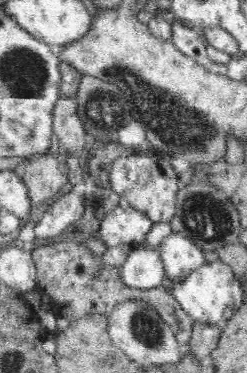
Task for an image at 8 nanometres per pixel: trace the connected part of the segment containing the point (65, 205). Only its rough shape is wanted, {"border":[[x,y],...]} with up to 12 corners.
{"border":[[71,188],[34,226],[35,240],[52,241],[78,222],[86,208]]}

